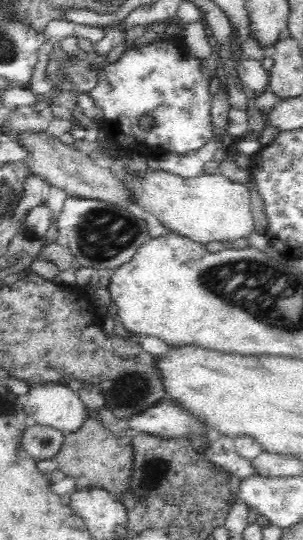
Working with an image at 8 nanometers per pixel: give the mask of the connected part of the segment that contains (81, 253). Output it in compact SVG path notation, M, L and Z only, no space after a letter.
M68 197L57 219L59 234L68 239L67 246L81 267L96 270L117 269L130 262L138 248L150 239L146 222L126 208L103 200Z

